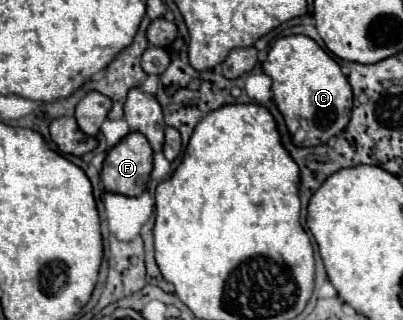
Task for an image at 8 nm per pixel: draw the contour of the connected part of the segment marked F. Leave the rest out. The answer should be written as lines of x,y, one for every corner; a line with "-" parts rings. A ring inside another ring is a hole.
128,133
108,151
102,167
102,183
108,193
138,197
146,191
152,171
152,147
142,133

